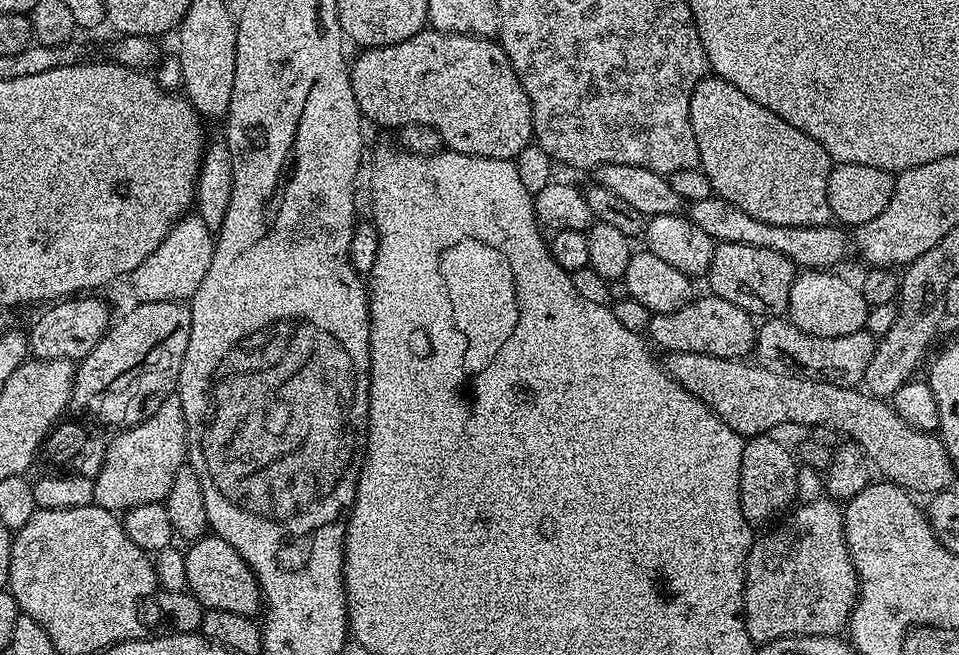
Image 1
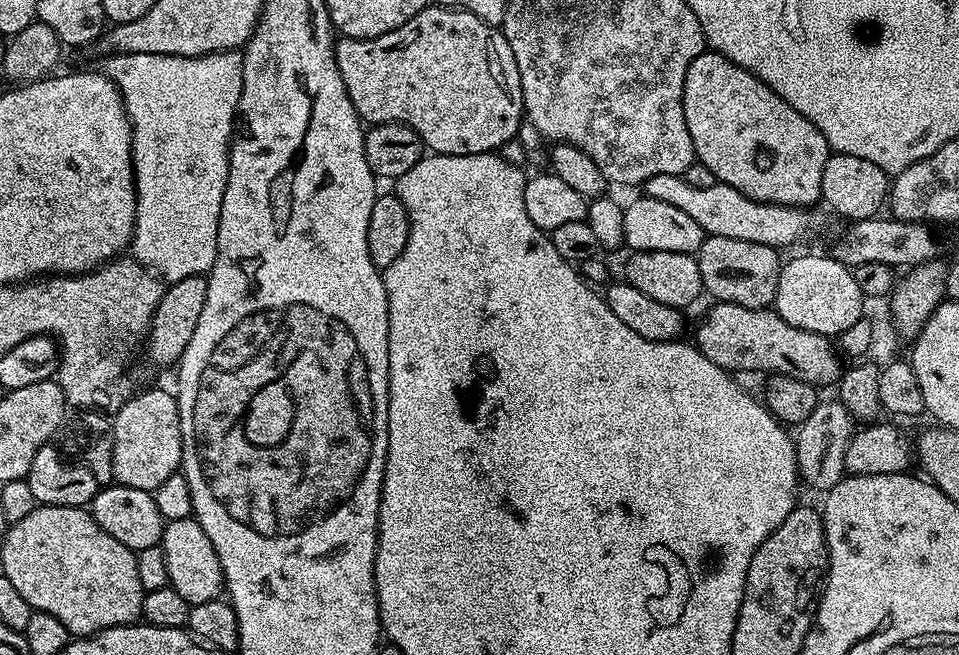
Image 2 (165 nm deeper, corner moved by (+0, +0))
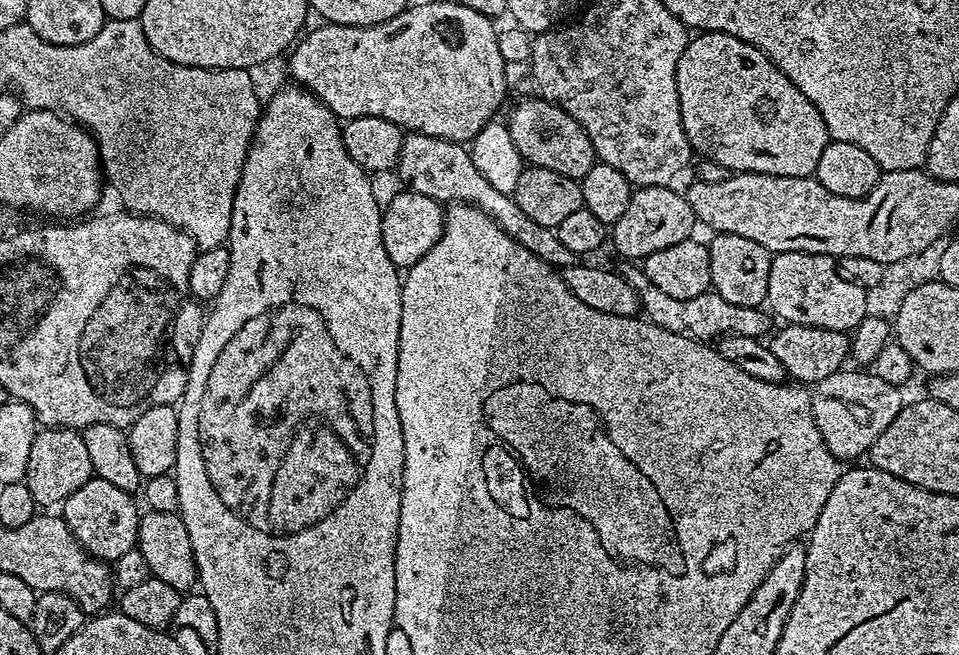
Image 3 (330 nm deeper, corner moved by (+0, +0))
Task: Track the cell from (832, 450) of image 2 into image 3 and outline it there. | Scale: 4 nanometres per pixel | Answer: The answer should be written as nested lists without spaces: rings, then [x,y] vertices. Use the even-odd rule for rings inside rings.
[[[843,368],[813,387],[811,412],[827,449],[842,462],[863,457],[878,436],[902,410],[904,398],[900,388],[891,386],[868,370]]]

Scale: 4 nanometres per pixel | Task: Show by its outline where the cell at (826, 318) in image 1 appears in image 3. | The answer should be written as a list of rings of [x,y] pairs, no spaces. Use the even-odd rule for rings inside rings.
[[[778,252],[772,257],[766,304],[773,313],[776,311],[781,316],[781,321],[851,333],[852,329],[858,326],[858,322],[862,322],[862,318],[868,315],[866,296],[866,289],[862,286],[854,286],[854,282],[846,282],[846,278],[842,278],[837,261],[833,257],[809,252]]]

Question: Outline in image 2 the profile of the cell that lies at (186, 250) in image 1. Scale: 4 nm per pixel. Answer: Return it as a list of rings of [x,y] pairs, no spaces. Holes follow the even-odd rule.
[[[237,50],[235,52],[215,52],[214,54],[206,54],[205,56],[171,56],[170,54],[126,54],[125,52],[118,52],[109,55],[107,59],[108,61],[102,65],[102,71],[104,75],[109,76],[120,88],[128,121],[132,124],[132,173],[136,179],[136,221],[134,222],[134,230],[132,231],[131,255],[139,264],[143,264],[145,268],[148,268],[151,272],[155,272],[161,281],[168,284],[178,282],[182,278],[203,276],[211,272],[214,266],[214,258],[218,254],[218,218],[222,214],[222,194],[226,194],[226,182],[228,181],[228,150],[232,147],[232,133],[236,127],[236,111],[238,110],[238,102],[242,98],[242,62],[244,61],[244,53]]]

